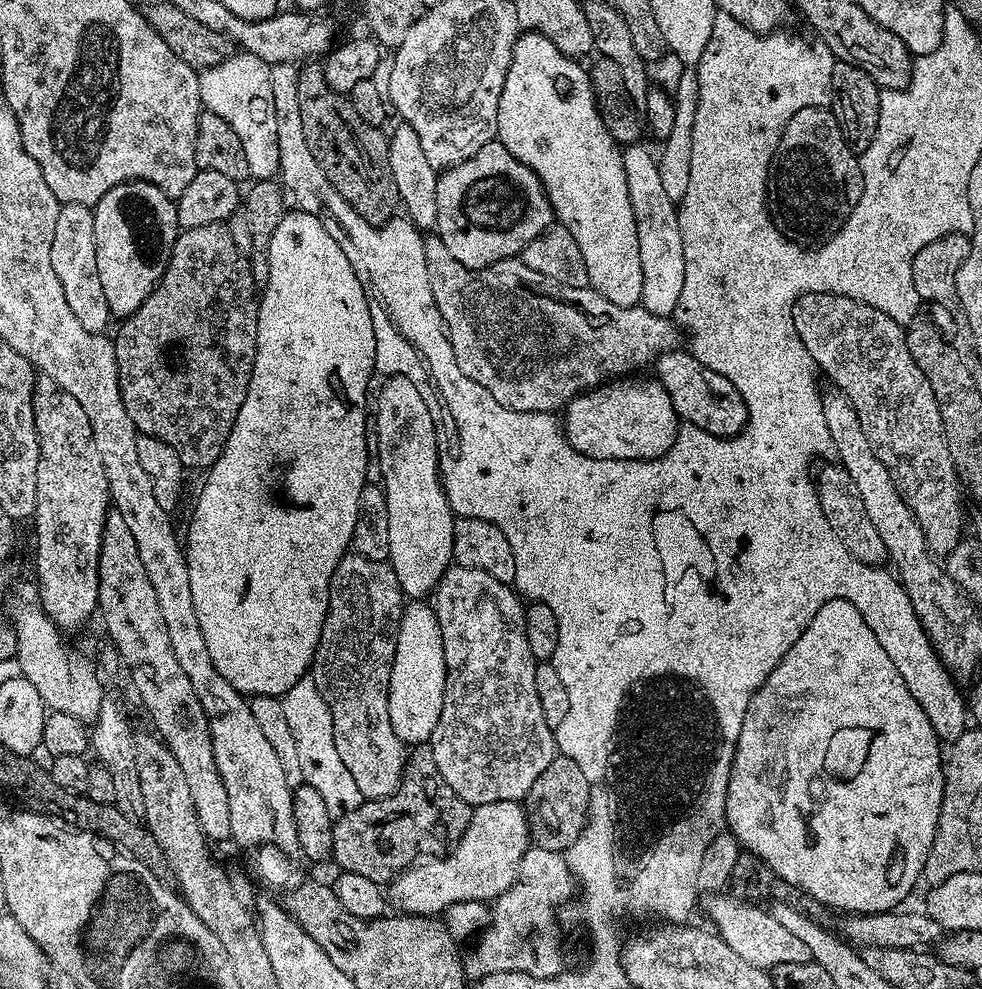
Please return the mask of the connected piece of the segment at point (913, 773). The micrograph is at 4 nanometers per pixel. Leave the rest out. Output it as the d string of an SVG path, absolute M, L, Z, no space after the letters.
M831 600L810 618L810 626L786 650L782 662L774 666L770 678L750 698L750 706L746 718L742 722L742 730L738 734L738 746L734 754L734 762L730 770L730 786L726 794L727 831L733 832L741 849L752 852L772 871L777 881L785 880L792 888L813 896L820 904L828 908L841 908L841 913L854 912L891 912L899 909L900 904L912 892L924 874L926 854L930 854L930 846L934 842L934 834L938 826L938 818L942 810L944 797L944 761L942 741L936 736L934 726L930 726L930 718L926 718L922 706L910 694L902 674L890 662L886 650L878 646L878 638L870 626L866 626L866 618L848 600Z

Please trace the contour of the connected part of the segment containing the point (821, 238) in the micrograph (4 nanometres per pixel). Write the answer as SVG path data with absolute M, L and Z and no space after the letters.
M802 106L798 114L790 118L768 165L768 211L772 214L772 221L787 240L801 246L819 246L835 236L846 218L850 218L854 206L858 206L858 198L862 198L864 189L860 156L857 149L848 145L835 111L831 107L812 107Z

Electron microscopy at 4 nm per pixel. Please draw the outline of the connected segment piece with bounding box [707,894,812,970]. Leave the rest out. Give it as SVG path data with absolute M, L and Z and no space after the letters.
M712 894L707 897L708 916L712 919L711 927L717 936L722 937L726 946L734 950L734 954L746 958L750 966L758 966L771 970L786 962L806 962L812 959L810 949L795 934L790 934L772 917L771 911L755 908L743 899L731 894Z

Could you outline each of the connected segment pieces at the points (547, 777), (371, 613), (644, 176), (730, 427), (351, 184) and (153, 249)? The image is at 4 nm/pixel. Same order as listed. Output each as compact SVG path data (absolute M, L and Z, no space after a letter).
M558 754L550 762L550 766L546 766L542 774L538 774L538 782L530 786L527 796L522 801L524 811L528 813L531 843L537 848L567 853L568 848L574 846L574 842L578 842L588 822L589 802L590 784L586 774L582 774L574 758Z
M345 554L340 559L336 573L332 575L332 581L328 587L328 613L322 622L322 634L316 647L316 653L312 659L310 675L318 686L318 694L326 698L330 706L330 718L334 718L334 746L338 746L338 755L342 757L342 762L346 770L350 770L350 775L354 777L354 783L358 785L358 790L362 790L365 800L384 800L387 796L393 796L398 790L400 779L404 776L404 762L406 759L406 745L394 734L394 726L390 722L390 706L388 705L388 695L390 694L390 674L394 666L394 654L396 653L396 639L400 629L400 619L404 613L406 596L402 593L398 578L388 562L382 560L371 560L365 556L355 554Z
M637 142L623 149L623 169L627 176L635 228L638 230L639 258L643 272L640 304L656 316L671 317L676 311L679 295L682 294L685 277L679 209L661 183L655 155L650 154L642 145Z
M673 350L664 352L654 361L655 379L670 394L670 402L674 406L677 417L684 424L693 424L715 436L736 436L744 431L748 424L748 407L742 394L718 370L710 370L698 358L694 358L691 351Z
M316 62L305 63L300 68L298 102L302 106L302 130L306 133L306 142L310 142L314 158L338 194L342 194L366 222L379 226L393 219L397 215L400 196L390 170L389 137L385 129L362 122L351 99L328 87L324 69Z
M128 180L102 194L92 213L98 278L106 294L106 306L110 306L113 317L123 318L134 314L150 298L170 262L172 247L181 231L176 200L150 182Z

